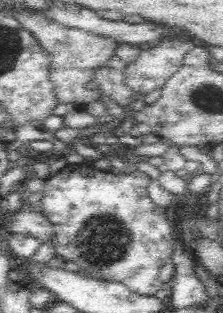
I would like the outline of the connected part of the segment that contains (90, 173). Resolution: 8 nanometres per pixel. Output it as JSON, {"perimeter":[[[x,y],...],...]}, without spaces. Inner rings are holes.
{"perimeter":[[[86,163],[65,165],[55,174],[43,175],[42,213],[52,223],[54,256],[71,261],[89,272],[101,272],[105,281],[123,283],[132,293],[143,297],[155,296],[163,289],[159,280],[159,270],[170,262],[172,257],[173,229],[177,217],[168,209],[154,204],[147,194],[150,177],[135,169],[133,172],[113,174],[99,170]]]}

